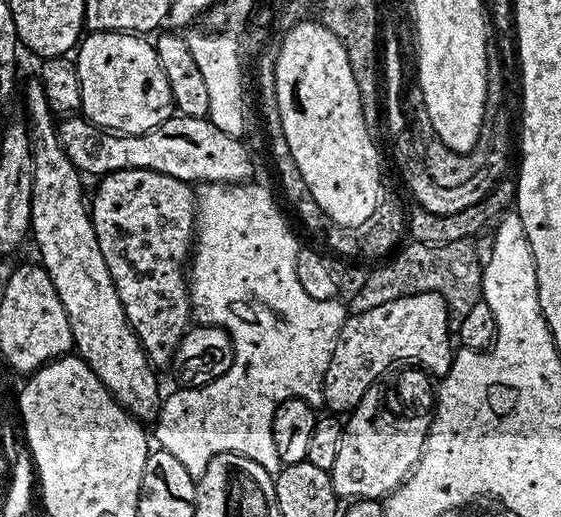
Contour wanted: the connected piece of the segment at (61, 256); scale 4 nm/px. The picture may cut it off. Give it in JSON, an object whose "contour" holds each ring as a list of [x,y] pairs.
{"contour":[[[35,78],[27,84],[25,119],[31,130],[35,167],[30,235],[33,240],[35,236],[35,244],[39,247],[38,263],[42,264],[49,278],[53,278],[61,306],[65,306],[74,351],[91,367],[93,374],[101,378],[122,408],[140,421],[150,421],[158,413],[161,403],[159,384],[155,381],[156,369],[131,328],[121,306],[121,298],[117,298],[109,266],[105,266],[105,258],[101,258],[101,250],[97,246],[97,234],[91,225],[85,196],[83,200],[83,184],[79,181],[82,180],[81,174],[73,162],[69,162],[61,146],[56,117],[49,102],[45,102],[45,90],[41,90]]]}

